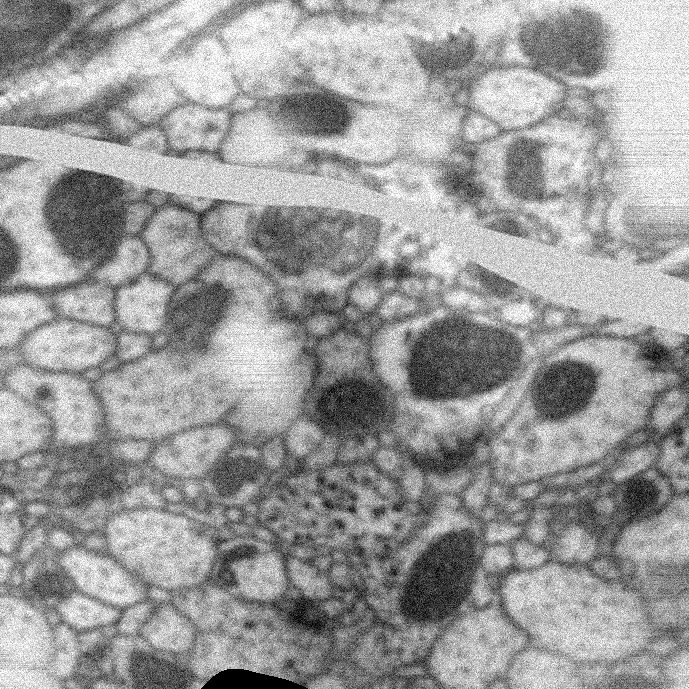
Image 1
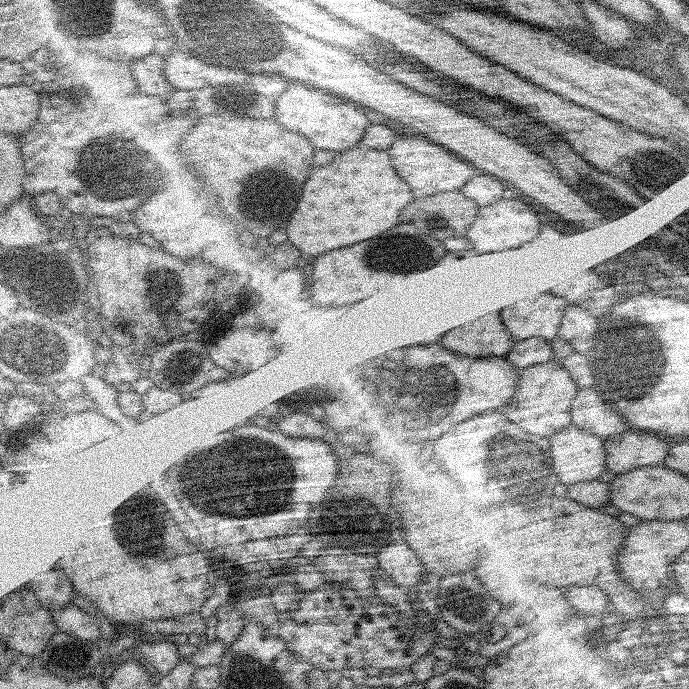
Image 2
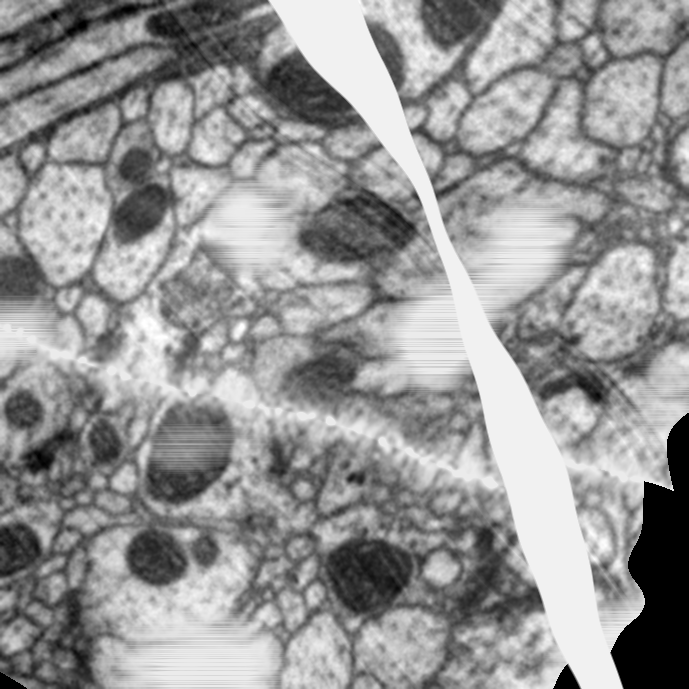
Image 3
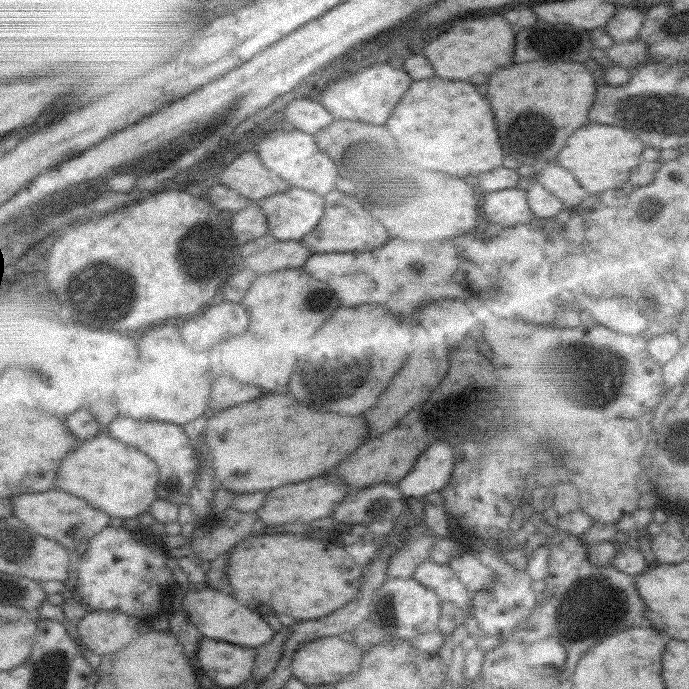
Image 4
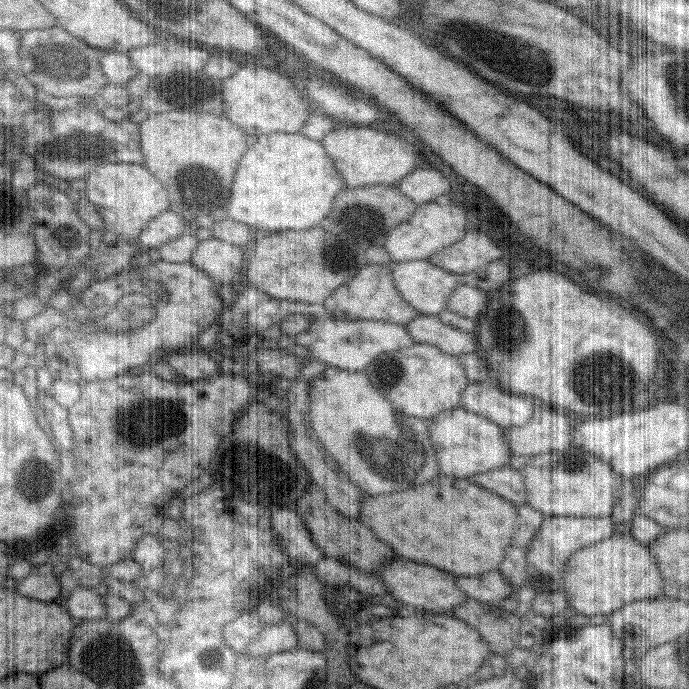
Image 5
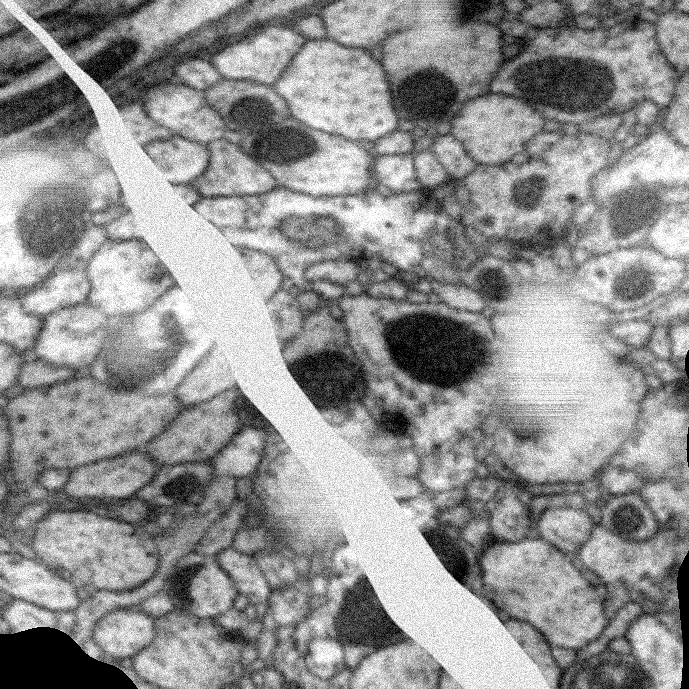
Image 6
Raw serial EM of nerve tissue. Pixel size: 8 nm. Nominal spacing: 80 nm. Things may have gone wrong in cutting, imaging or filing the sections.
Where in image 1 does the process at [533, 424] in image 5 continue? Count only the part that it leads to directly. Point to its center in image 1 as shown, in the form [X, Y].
[88, 302]

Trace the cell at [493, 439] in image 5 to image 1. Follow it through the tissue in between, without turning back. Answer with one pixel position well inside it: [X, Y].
[142, 307]

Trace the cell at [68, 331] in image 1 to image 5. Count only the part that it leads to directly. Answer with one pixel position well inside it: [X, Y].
[571, 482]

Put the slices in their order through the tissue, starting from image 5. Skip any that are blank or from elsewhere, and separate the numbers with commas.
5, 4, 6, 3, 2, 1

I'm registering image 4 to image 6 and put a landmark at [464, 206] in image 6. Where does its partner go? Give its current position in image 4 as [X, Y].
[586, 235]

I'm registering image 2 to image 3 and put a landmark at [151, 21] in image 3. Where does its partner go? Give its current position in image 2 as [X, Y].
[570, 158]

